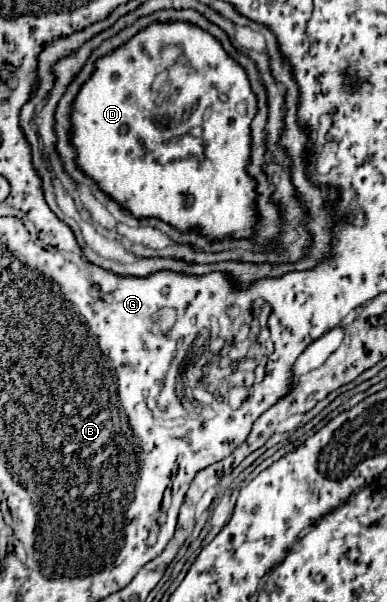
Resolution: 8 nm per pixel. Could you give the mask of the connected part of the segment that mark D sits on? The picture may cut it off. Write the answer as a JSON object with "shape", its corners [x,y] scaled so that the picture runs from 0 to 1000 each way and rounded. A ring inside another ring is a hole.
{"shape":[[[398,37],[382,43],[382,63],[377,63],[377,47],[362,50],[351,60],[341,60],[326,73],[305,76],[295,86],[284,86],[279,93],[264,93],[248,100],[243,106],[243,120],[238,126],[207,143],[186,179],[181,179],[181,239],[196,249],[196,272],[202,279],[238,296],[258,316],[284,326],[289,332],[305,336],[305,342],[326,352],[336,352],[346,362],[367,365],[367,362],[408,362],[419,369],[434,369],[439,375],[450,375],[465,385],[486,385],[486,382],[512,382],[512,389],[522,389],[527,395],[537,395],[543,402],[558,399],[579,399],[579,395],[651,395],[656,392],[656,375],[672,365],[672,352],[661,346],[661,329],[667,329],[667,306],[661,299],[641,289],[641,272],[646,272],[646,246],[651,246],[651,229],[646,229],[646,189],[661,189],[661,159],[646,150],[646,133],[630,120],[630,113],[574,80],[574,73],[532,50],[512,47],[506,40],[491,37]],[[620,169],[641,169],[641,189],[630,196],[615,196],[620,189],[610,186],[610,176]],[[517,173],[517,183],[532,176],[548,176],[548,193],[537,203],[527,203],[527,219],[522,226],[501,229],[486,223],[486,209],[481,213],[460,213],[460,206],[475,206],[496,183]]]}

